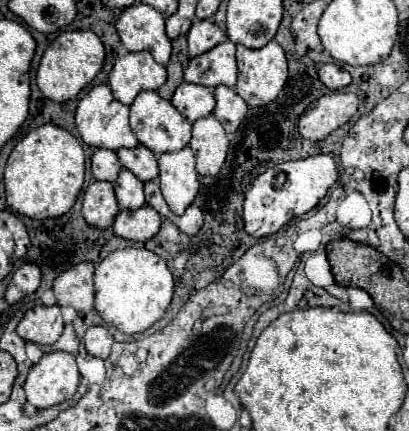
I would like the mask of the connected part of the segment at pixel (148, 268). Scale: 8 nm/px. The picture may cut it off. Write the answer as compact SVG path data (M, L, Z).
M126 247L112 251L94 271L94 309L98 315L118 327L122 333L140 333L154 325L172 301L174 279L166 261L144 247Z

